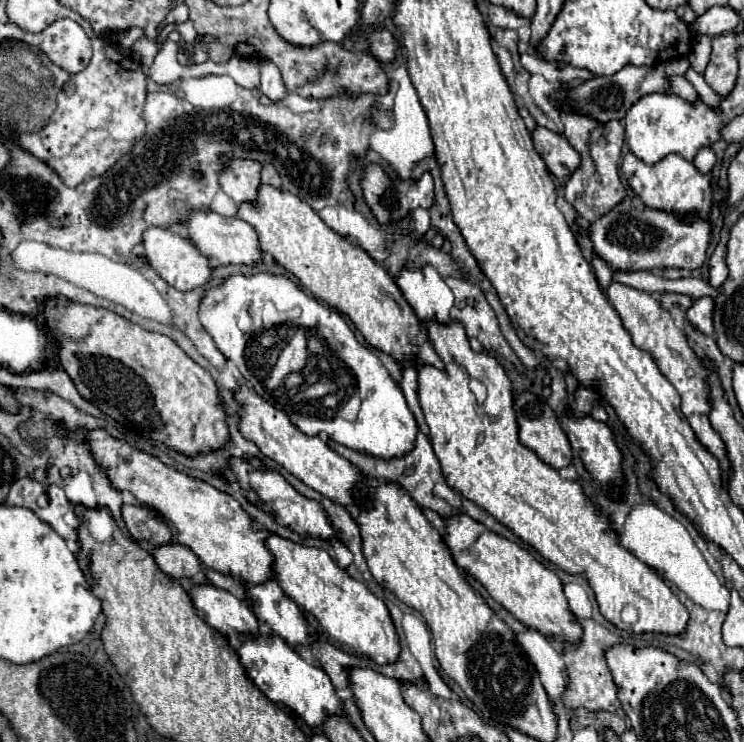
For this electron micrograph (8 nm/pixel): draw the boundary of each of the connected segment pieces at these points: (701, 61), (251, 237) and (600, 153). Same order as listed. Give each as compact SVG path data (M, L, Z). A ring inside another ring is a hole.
M700 35L694 39L694 45L692 45L692 51L688 55L688 61L690 61L690 67L702 75L706 65L708 65L708 59L710 59L710 37L708 35Z
M214 211L210 213L192 213L186 227L190 229L190 239L198 245L200 253L206 255L212 265L246 265L246 267L256 267L262 263L262 249L258 241L256 229L238 219L238 217L222 217Z
M558 101L558 109L560 109L562 125L564 125L562 135L580 153L580 165L568 177L568 183L566 183L566 201L576 209L580 217L584 217L588 223L594 223L602 215L610 213L626 197L626 189L620 183L620 175L618 175L620 149L624 143L624 127L620 125L620 121L600 123L588 115L568 109L564 101Z

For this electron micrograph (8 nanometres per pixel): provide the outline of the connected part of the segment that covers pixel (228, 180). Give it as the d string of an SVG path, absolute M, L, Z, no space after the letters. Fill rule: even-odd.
M232 161L230 167L220 177L222 191L240 207L242 203L256 203L258 201L258 185L262 167L254 161Z

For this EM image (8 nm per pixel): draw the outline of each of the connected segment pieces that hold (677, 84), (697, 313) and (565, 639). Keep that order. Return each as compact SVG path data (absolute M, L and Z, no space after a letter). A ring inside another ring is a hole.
M672 77L672 93L682 97L684 101L690 101L690 103L698 101L698 93L696 93L694 85L684 77Z
M710 297L696 299L694 305L686 311L686 317L698 331L706 335L714 333L714 301Z
M456 515L446 519L446 525L448 529L444 543L448 545L456 565L478 579L494 601L508 609L520 623L542 633L544 637L570 645L578 645L578 641L582 641L582 625L570 611L562 581L552 569L536 561L530 551L496 533L490 533L484 525L470 521L470 517Z

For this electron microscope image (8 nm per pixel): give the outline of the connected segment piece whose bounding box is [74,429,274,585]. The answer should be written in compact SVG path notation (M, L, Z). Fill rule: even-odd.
M102 429L90 433L78 431L74 437L86 437L96 461L108 471L114 489L130 491L140 505L158 511L168 523L172 539L192 549L202 565L224 575L236 575L246 585L260 585L274 579L274 555L266 549L270 531L254 529L252 517L232 495L174 471L154 455L134 449L132 445L110 437Z

